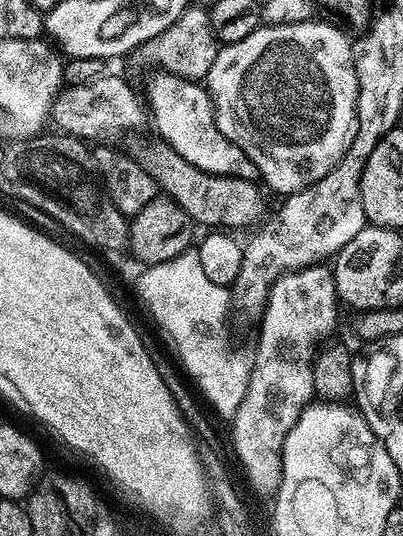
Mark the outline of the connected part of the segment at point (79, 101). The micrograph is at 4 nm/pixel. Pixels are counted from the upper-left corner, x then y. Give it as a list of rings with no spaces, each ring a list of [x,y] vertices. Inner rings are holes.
[[[104,72],[100,78],[76,86],[64,85],[52,102],[50,121],[55,121],[60,131],[80,140],[103,138],[106,134],[123,134],[135,130],[145,118],[145,106],[139,103],[135,90],[123,78]]]

